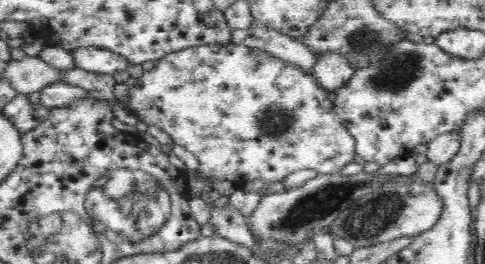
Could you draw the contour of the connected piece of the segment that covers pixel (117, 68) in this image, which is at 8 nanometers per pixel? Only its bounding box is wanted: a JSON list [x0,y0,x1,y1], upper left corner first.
[73,49,132,75]

